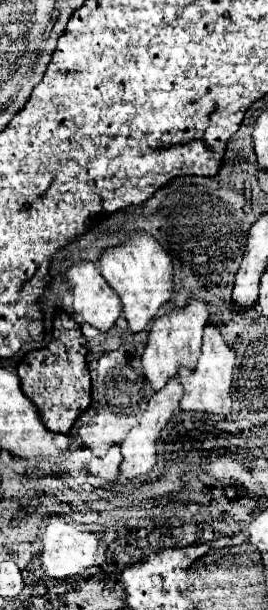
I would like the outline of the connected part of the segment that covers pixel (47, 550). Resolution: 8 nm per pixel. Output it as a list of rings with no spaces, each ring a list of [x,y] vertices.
[[[49,514],[47,524],[45,524],[45,532],[41,536],[41,562],[43,568],[47,572],[49,578],[79,578],[83,574],[85,568],[95,564],[95,556],[97,556],[97,536],[93,532],[83,532],[79,530],[73,522],[65,522],[65,518],[61,514]]]

